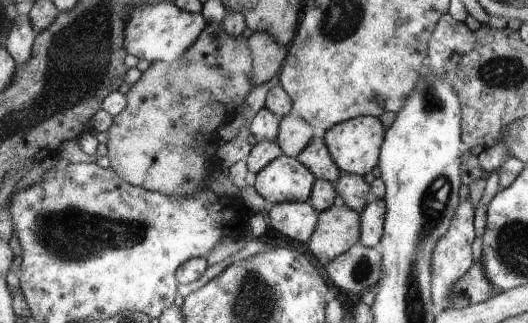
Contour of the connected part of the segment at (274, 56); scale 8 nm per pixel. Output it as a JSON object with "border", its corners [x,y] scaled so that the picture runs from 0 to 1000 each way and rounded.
{"border":[[[500,93],[481,96],[470,115],[470,149],[477,155],[477,266],[491,269],[500,254],[528,229],[536,192],[545,173],[545,139],[534,142],[523,130],[515,105]]]}

